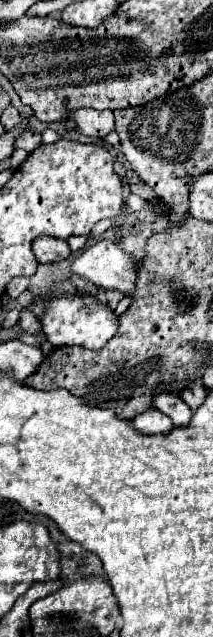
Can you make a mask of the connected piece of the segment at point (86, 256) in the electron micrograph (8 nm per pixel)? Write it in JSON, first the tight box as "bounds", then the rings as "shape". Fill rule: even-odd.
{"bounds":[72,239,142,295],"shape":[[[100,239],[74,259],[72,269],[104,289],[116,289],[124,295],[132,295],[140,273],[140,263],[142,261],[122,251],[114,241]]]}

